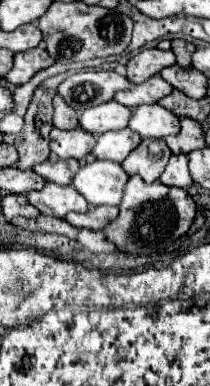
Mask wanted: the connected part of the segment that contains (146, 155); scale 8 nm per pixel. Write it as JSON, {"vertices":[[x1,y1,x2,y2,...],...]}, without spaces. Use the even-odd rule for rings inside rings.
{"vertices":[[141,140,139,146,123,160,123,170,133,176,141,176,147,184,159,180,161,172,167,166,167,160,171,156,169,146,165,144,165,140]]}

